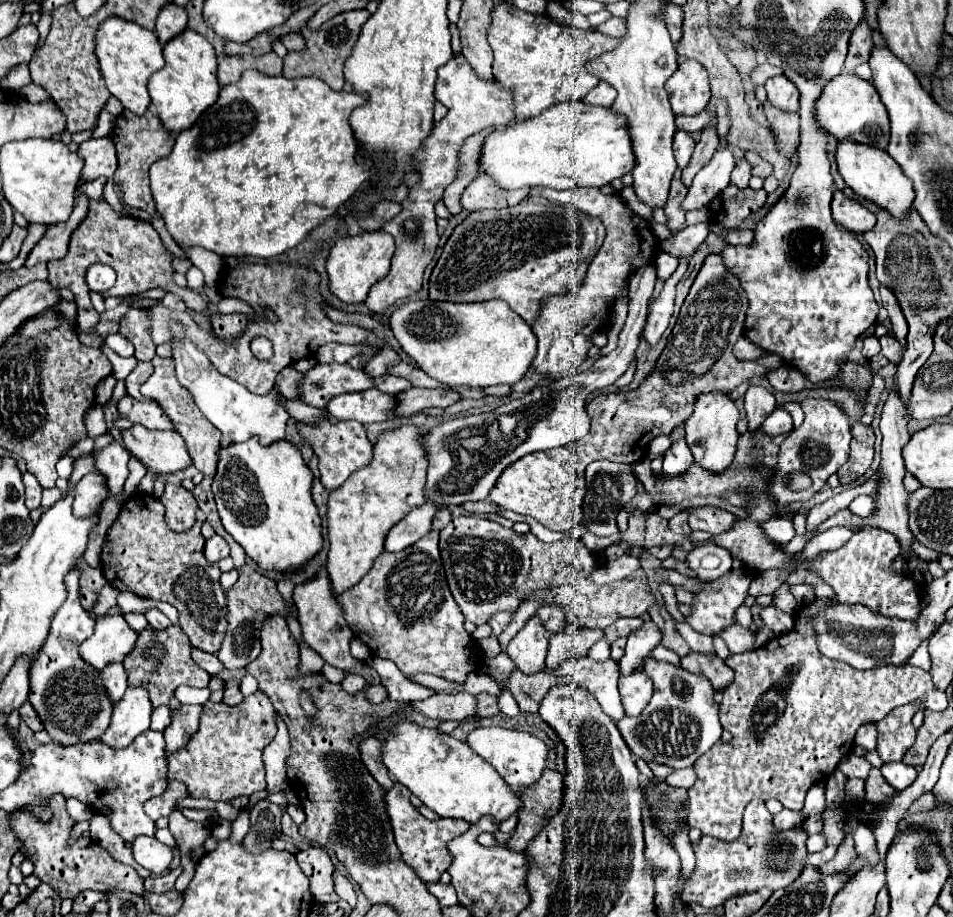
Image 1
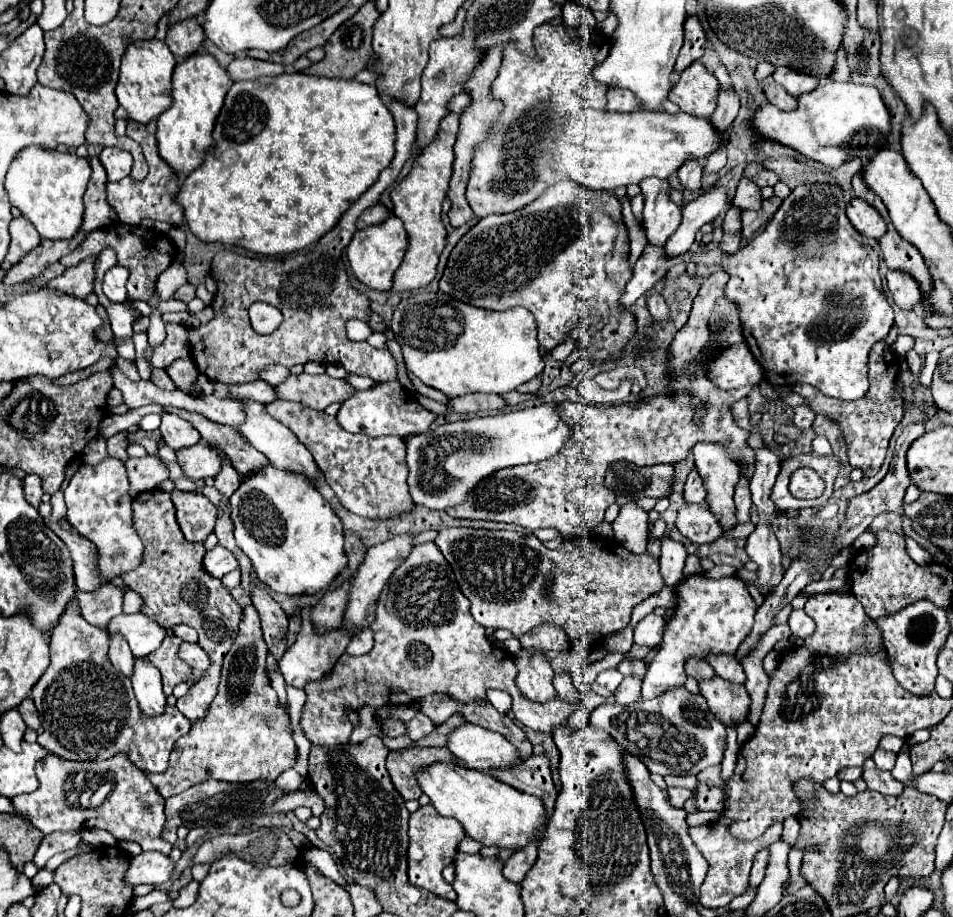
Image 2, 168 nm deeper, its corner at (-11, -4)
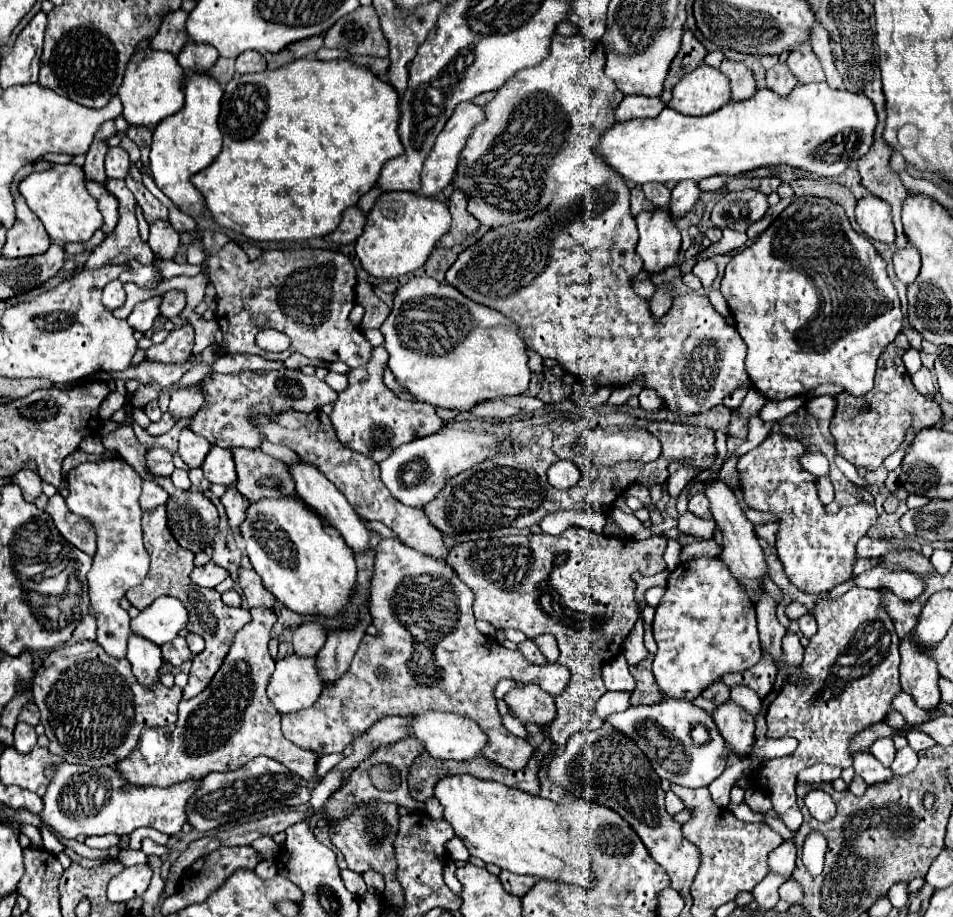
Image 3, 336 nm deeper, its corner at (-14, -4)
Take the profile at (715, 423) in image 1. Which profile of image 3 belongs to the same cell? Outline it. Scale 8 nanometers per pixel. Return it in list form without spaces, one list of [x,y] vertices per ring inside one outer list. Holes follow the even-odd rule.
[[[715,478],[715,480],[707,482],[705,484],[705,496],[711,504],[711,516],[717,524],[717,530],[721,530],[721,534],[723,534],[723,550],[721,550],[719,558],[727,564],[731,574],[743,584],[743,588],[749,592],[751,600],[757,602],[759,596],[761,596],[761,590],[763,590],[761,584],[759,584],[759,578],[763,574],[767,574],[767,566],[765,566],[765,560],[763,560],[763,550],[761,550],[761,546],[757,542],[757,536],[753,532],[753,524],[745,518],[733,488],[727,486],[723,480]]]

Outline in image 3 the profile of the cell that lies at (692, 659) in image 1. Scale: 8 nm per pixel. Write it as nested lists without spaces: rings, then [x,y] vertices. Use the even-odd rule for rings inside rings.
[[[727,700],[727,704],[721,704],[713,712],[713,720],[721,732],[721,736],[727,740],[727,744],[733,748],[733,752],[745,756],[753,748],[753,732],[755,732],[755,716],[739,706],[733,700]]]

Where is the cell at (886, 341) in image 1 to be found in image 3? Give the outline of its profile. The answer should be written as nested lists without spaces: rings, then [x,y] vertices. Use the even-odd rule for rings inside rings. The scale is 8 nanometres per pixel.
[[[921,366],[921,370],[915,372],[911,378],[913,378],[915,388],[917,388],[921,394],[927,394],[927,396],[931,396],[931,398],[935,396],[935,386],[933,386],[933,378],[931,378],[931,370],[929,370],[929,368]]]

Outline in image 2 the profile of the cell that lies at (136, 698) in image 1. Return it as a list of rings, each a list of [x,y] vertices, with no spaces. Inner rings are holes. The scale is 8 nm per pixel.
[[[134,656],[132,686],[134,686],[134,694],[144,716],[158,716],[160,712],[164,712],[166,696],[162,692],[160,672],[148,660],[148,656]]]

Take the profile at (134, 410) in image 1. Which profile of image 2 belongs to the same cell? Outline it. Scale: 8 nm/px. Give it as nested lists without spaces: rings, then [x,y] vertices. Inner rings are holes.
[[[162,414],[160,430],[164,434],[164,442],[172,450],[188,448],[188,446],[194,446],[200,442],[200,434],[186,420],[182,420],[176,414]]]

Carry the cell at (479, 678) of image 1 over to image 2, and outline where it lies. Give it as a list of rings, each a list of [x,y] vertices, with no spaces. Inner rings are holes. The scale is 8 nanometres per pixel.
[[[488,690],[488,702],[490,702],[500,714],[508,714],[508,712],[510,712],[512,698],[510,698],[510,694],[504,692],[504,690]]]

